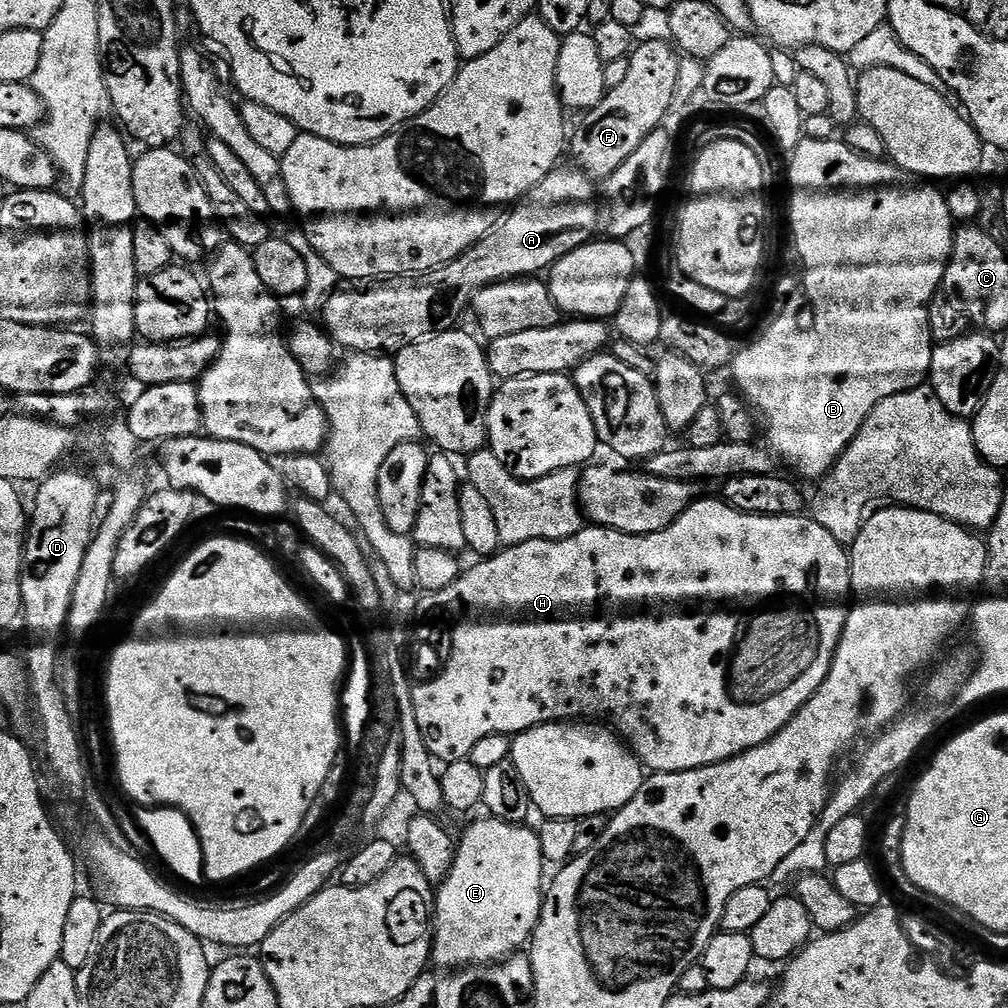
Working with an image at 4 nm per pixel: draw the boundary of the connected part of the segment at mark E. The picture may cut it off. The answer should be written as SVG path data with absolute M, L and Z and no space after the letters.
M487 818L480 820L477 824L472 824L464 832L464 837L459 837L456 846L456 858L450 874L434 892L434 931L432 933L432 955L430 957L433 965L437 964L440 970L459 970L477 964L490 964L508 959L509 956L519 953L520 948L529 943L532 939L532 933L536 931L536 924L540 920L540 907L544 904L546 895L546 880L543 880L546 861L542 854L540 837L535 831L532 832L524 824L507 824L505 820Z

